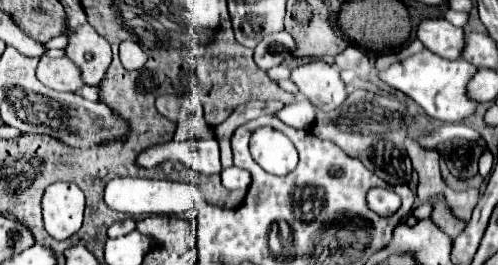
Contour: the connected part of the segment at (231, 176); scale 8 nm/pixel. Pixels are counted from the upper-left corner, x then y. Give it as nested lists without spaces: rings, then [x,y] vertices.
[[[237,166],[225,168],[221,172],[221,180],[223,180],[223,186],[229,190],[247,190],[249,188],[249,172],[241,170]]]

